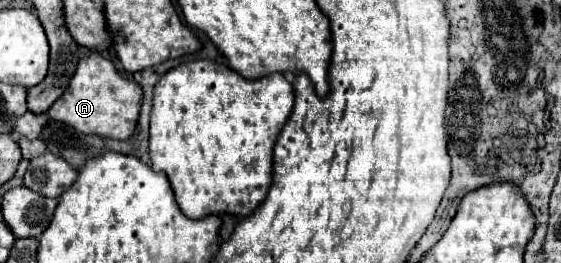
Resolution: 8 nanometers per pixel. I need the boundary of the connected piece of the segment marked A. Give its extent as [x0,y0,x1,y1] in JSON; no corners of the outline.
[46,52,142,140]

